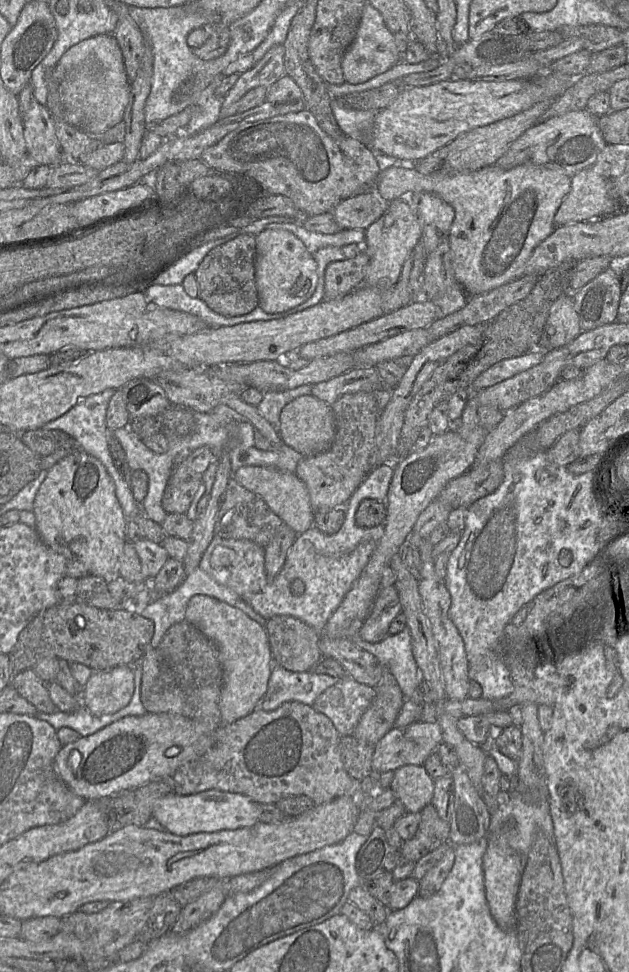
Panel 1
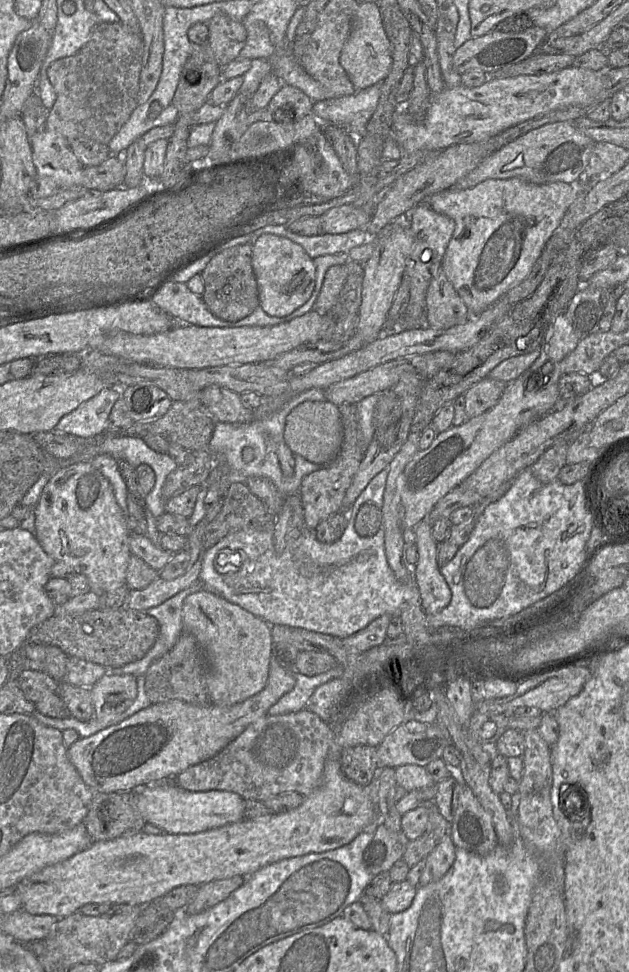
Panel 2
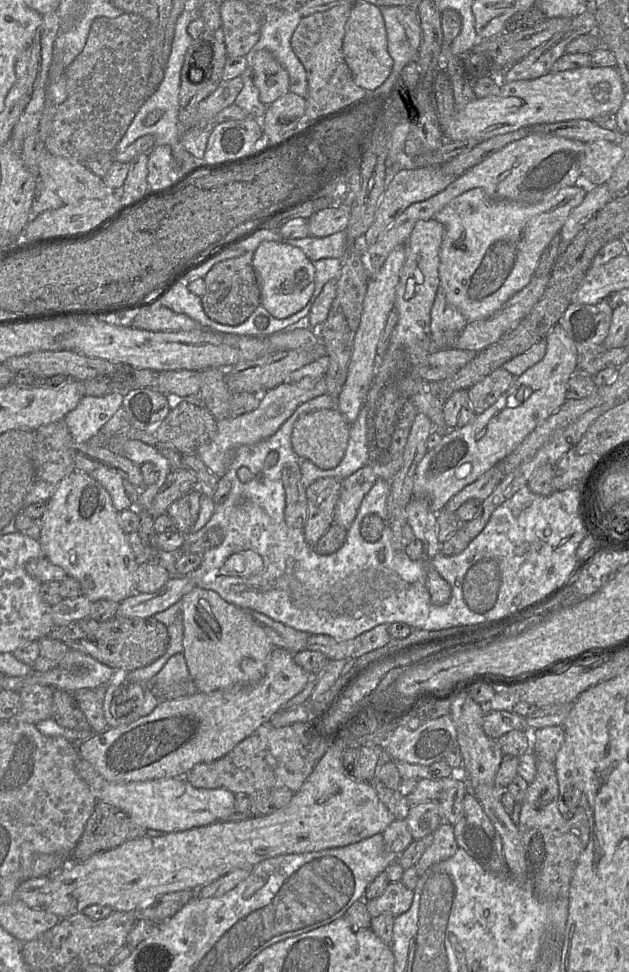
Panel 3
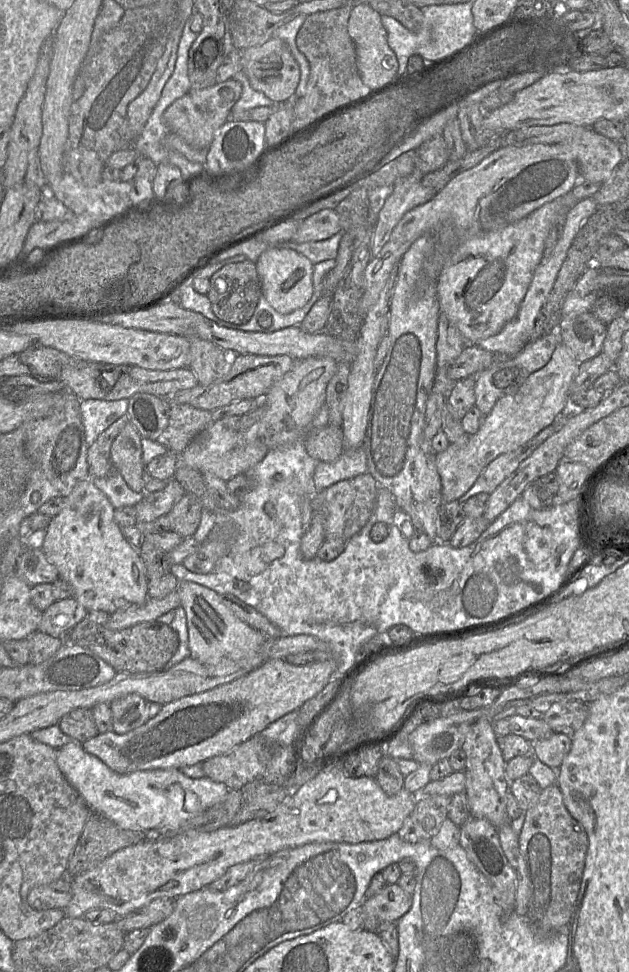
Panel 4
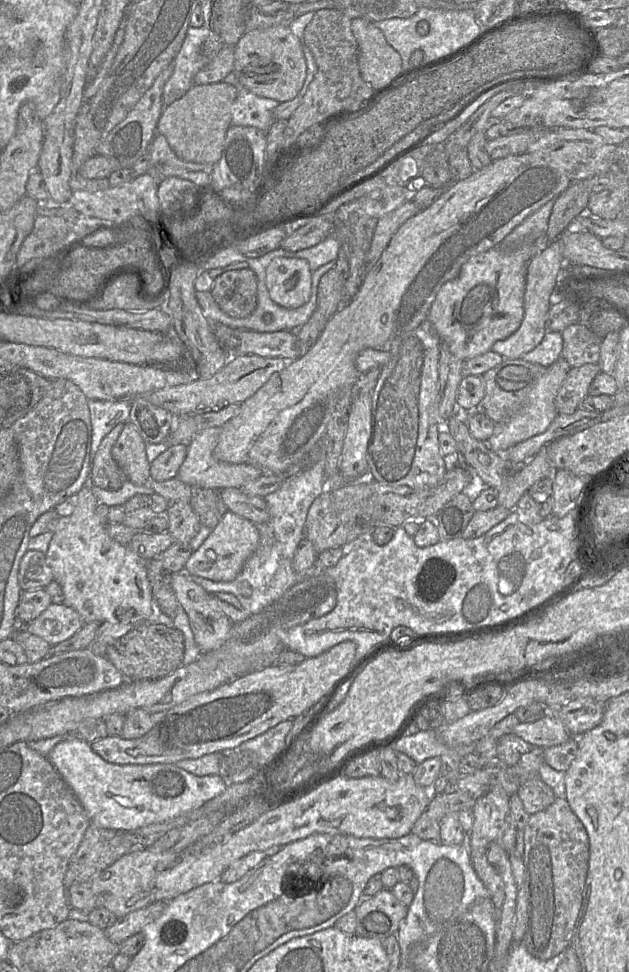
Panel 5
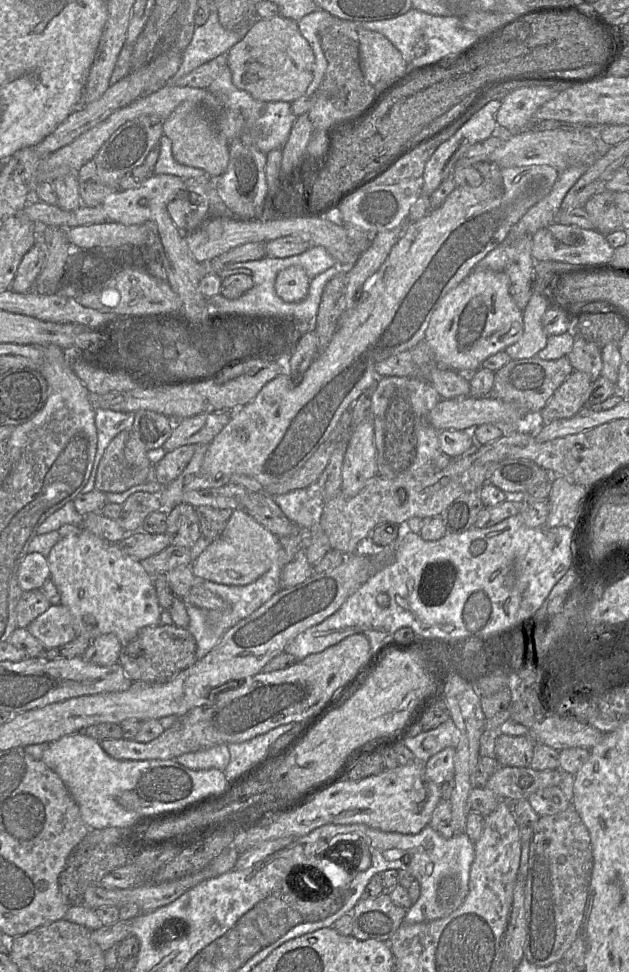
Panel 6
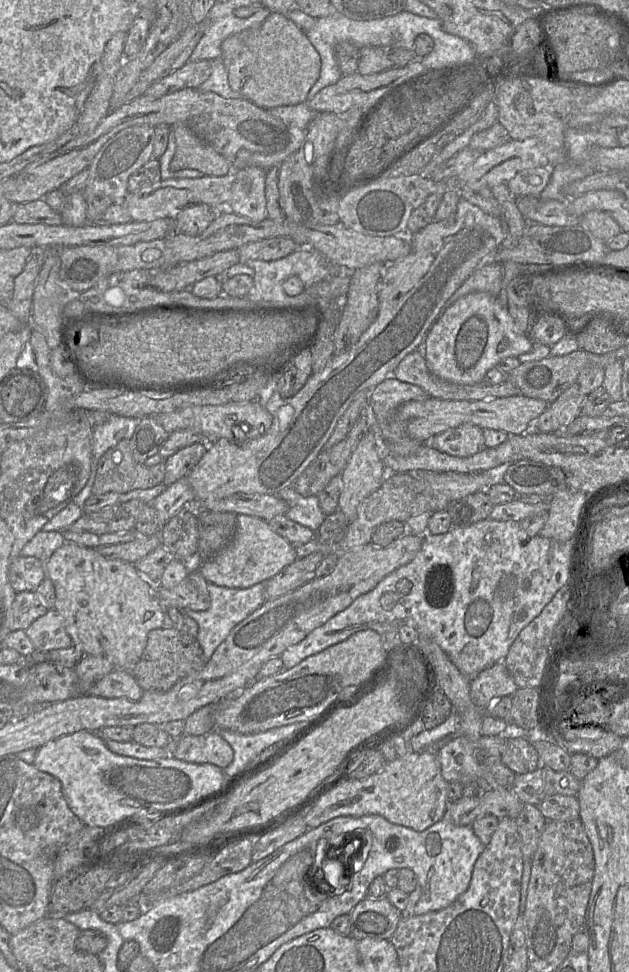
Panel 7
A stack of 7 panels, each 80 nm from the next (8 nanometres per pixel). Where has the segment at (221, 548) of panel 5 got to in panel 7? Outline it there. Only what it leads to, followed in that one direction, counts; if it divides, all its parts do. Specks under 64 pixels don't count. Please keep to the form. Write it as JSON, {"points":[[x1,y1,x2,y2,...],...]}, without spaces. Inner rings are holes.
{"points":[[237,515,237,525,230,543,199,568,208,583,221,587,246,589,277,575,283,568,299,559,295,546,275,532,267,520]]}

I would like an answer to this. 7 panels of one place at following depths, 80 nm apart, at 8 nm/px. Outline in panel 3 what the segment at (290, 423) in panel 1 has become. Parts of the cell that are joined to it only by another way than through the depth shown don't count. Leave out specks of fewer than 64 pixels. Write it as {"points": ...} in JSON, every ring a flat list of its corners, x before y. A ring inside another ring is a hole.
{"points":[[335,406,299,415,291,433,291,444,300,458,323,469,336,467,343,458,348,443,349,424]]}

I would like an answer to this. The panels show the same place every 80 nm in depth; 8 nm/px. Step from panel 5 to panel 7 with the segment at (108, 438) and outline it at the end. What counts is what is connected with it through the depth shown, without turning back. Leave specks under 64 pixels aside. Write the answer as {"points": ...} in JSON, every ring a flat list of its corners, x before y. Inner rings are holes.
{"points":[[122,440,100,458,93,484,93,494,125,494,138,488,152,488,163,483,165,462,148,466,135,461,130,441]]}

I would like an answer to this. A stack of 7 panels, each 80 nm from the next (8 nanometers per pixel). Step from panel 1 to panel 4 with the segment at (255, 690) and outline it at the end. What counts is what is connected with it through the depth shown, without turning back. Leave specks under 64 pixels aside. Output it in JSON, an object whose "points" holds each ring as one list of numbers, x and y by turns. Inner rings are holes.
{"points":[[180,581,177,591,181,599,180,606,183,607,186,612,190,657,200,663,212,665,216,664,222,658,242,659,254,655,267,640,262,632,240,620,232,610,224,604,221,595,217,592,200,584,188,581]]}

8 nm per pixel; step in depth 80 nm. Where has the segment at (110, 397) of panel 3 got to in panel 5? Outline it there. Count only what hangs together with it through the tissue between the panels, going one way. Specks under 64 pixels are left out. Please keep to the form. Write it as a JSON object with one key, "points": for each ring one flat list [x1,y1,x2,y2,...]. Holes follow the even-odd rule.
{"points":[[89,400,88,407,90,412,90,420,92,426,92,441,91,441,91,451,90,451,90,462,92,466,92,460,103,440,103,438,119,423,126,423,129,421,130,410,131,410,131,400,117,400,117,401,104,401,104,400]]}

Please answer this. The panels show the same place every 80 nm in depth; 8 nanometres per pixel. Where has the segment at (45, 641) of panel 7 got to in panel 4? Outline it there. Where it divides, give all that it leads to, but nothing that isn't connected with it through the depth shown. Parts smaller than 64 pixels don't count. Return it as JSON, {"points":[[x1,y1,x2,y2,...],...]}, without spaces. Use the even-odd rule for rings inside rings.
{"points":[[74,597,55,601,43,612,38,631,56,638,66,638,88,614]]}

